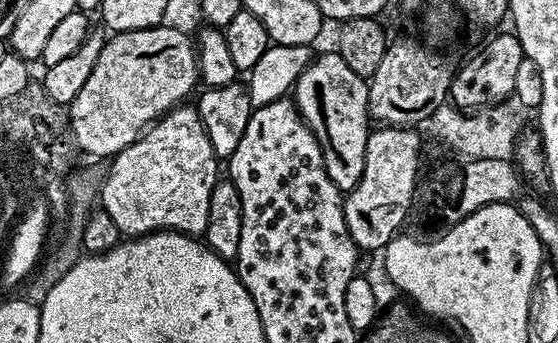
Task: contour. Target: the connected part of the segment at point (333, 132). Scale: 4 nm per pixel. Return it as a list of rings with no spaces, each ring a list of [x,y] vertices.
[[[319,53],[292,87],[292,101],[322,149],[324,168],[339,190],[349,192],[364,172],[364,152],[372,129],[367,79],[356,76],[342,55]]]

